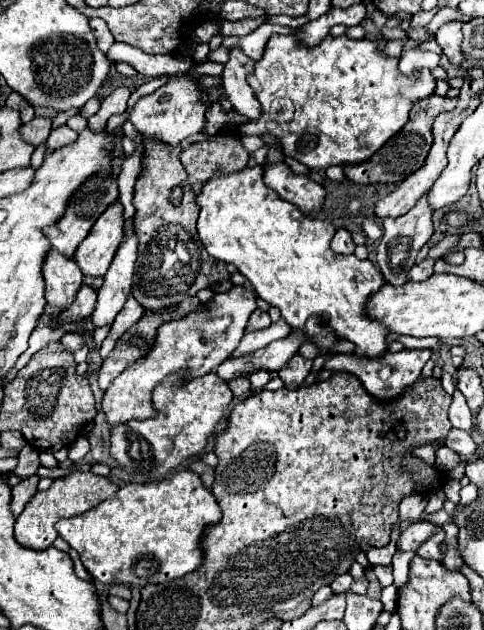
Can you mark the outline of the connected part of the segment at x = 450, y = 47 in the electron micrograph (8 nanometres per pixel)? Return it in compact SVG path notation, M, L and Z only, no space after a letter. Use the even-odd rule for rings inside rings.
M447 22L445 26L441 26L439 32L435 34L435 40L441 46L443 54L449 58L451 66L461 68L461 64L463 64L463 54L461 54L461 48L459 48L461 40L463 40L461 22Z

